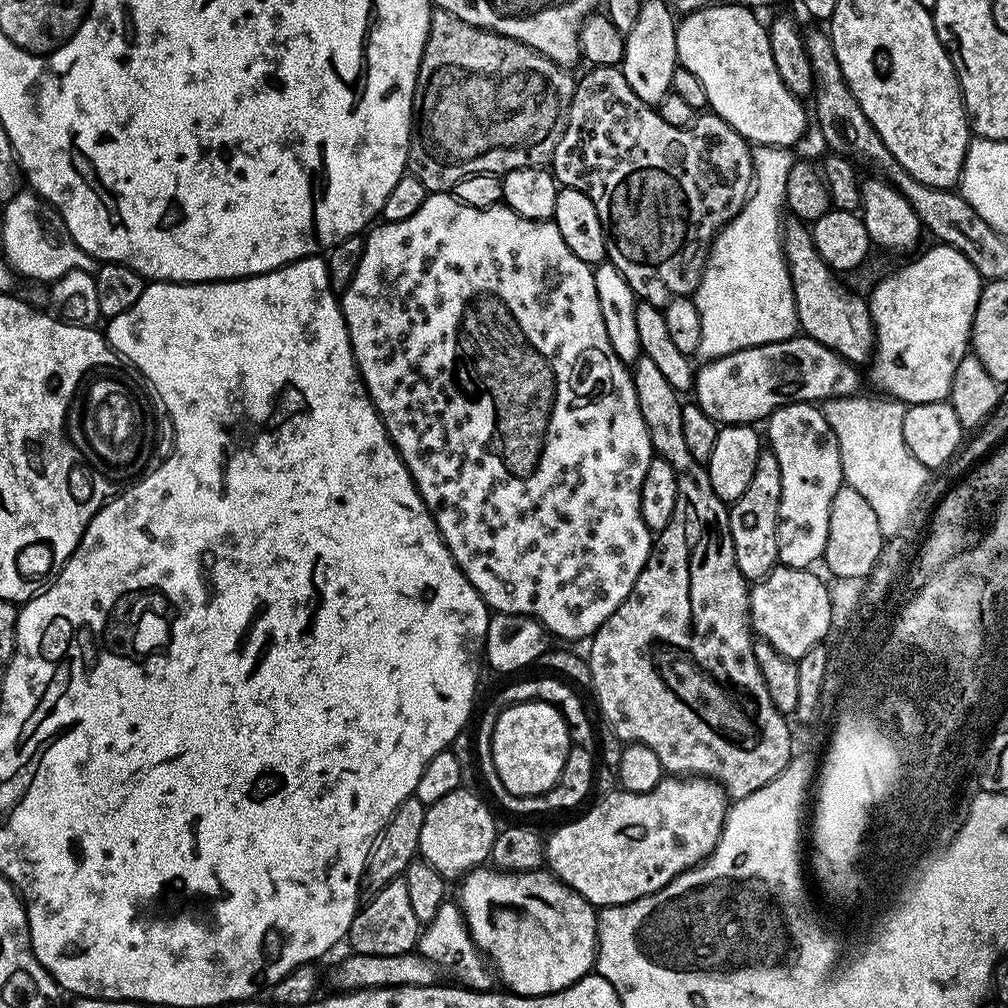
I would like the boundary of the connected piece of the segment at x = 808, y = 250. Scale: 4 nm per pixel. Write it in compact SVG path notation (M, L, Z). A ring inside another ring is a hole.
M795 218L789 221L789 224L787 221L783 225L782 239L784 261L788 263L788 273L792 279L799 331L814 342L822 342L822 346L826 346L849 364L867 365L876 346L876 327L872 324L867 299L843 288L836 281L839 280L837 273L830 266L826 266L826 262L822 262L822 254L818 254L818 246L814 246L811 227Z

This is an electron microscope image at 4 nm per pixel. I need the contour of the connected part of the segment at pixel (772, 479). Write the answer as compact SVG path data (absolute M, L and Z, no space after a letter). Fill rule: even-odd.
M771 450L761 451L754 466L754 478L746 486L746 494L731 505L728 513L730 538L734 542L736 569L744 575L745 581L759 582L777 567L778 542L776 531L780 521L780 499L782 498L782 466Z

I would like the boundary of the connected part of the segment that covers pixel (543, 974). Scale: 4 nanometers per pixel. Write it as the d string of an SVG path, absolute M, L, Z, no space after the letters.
M491 866L473 868L459 881L458 903L468 923L468 933L484 953L499 983L517 996L545 996L561 992L593 971L596 963L597 909L547 870L502 872Z

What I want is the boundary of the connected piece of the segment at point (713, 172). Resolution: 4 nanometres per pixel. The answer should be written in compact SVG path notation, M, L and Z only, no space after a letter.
M619 67L587 69L589 72L582 75L576 81L574 98L568 111L566 130L558 142L550 161L550 171L556 177L557 185L582 190L590 202L594 202L594 210L598 210L598 218L604 227L604 234L608 238L607 259L626 278L626 282L632 287L632 293L645 304L653 304L655 308L663 308L679 296L691 297L700 285L700 276L704 273L704 261L708 258L708 249L711 248L717 234L728 225L732 219L742 210L742 206L748 200L748 194L752 190L754 177L752 175L752 148L749 141L738 135L722 117L708 110L697 115L687 128L670 126L660 117L659 111L653 105L642 102L634 90L630 90L630 82L626 82L623 71Z

